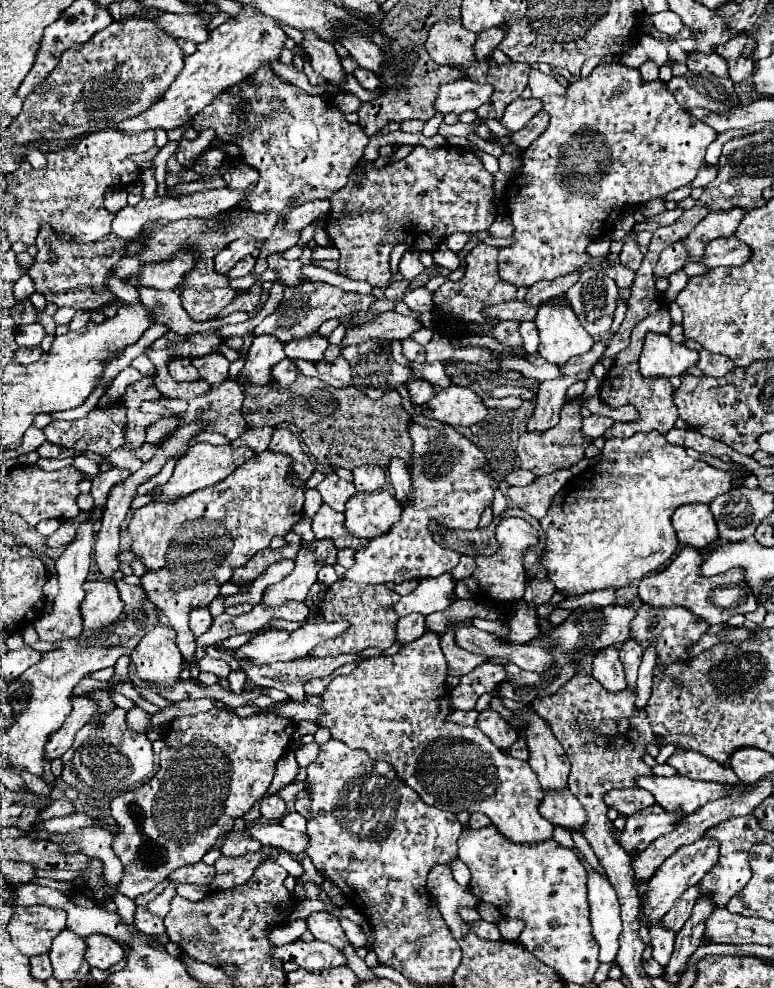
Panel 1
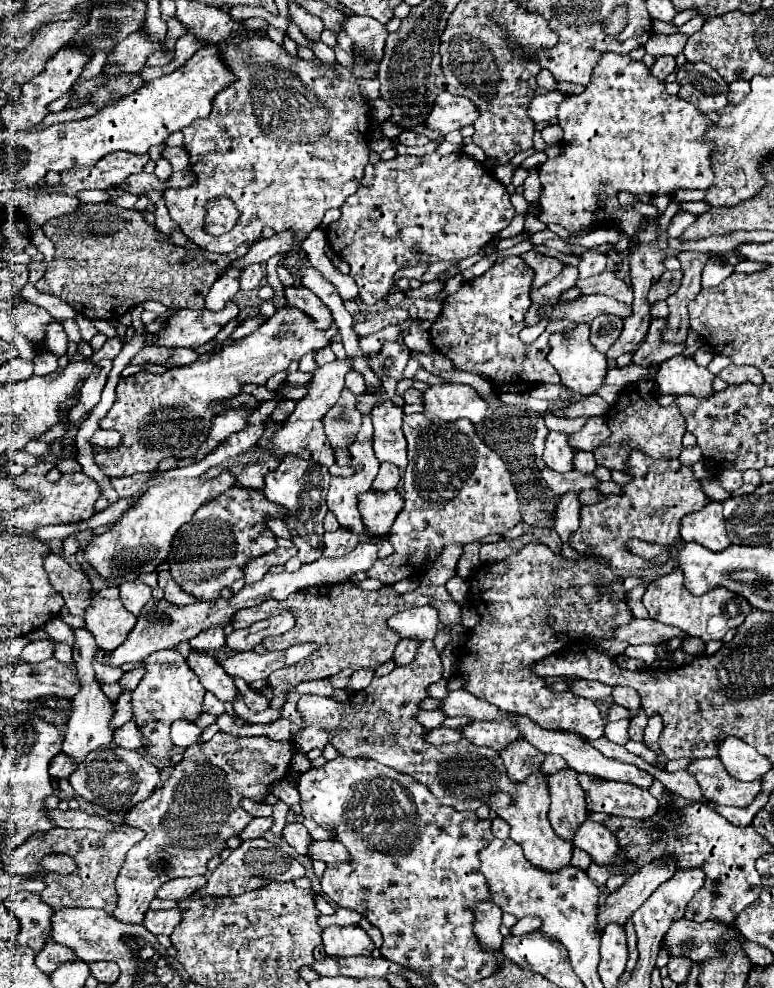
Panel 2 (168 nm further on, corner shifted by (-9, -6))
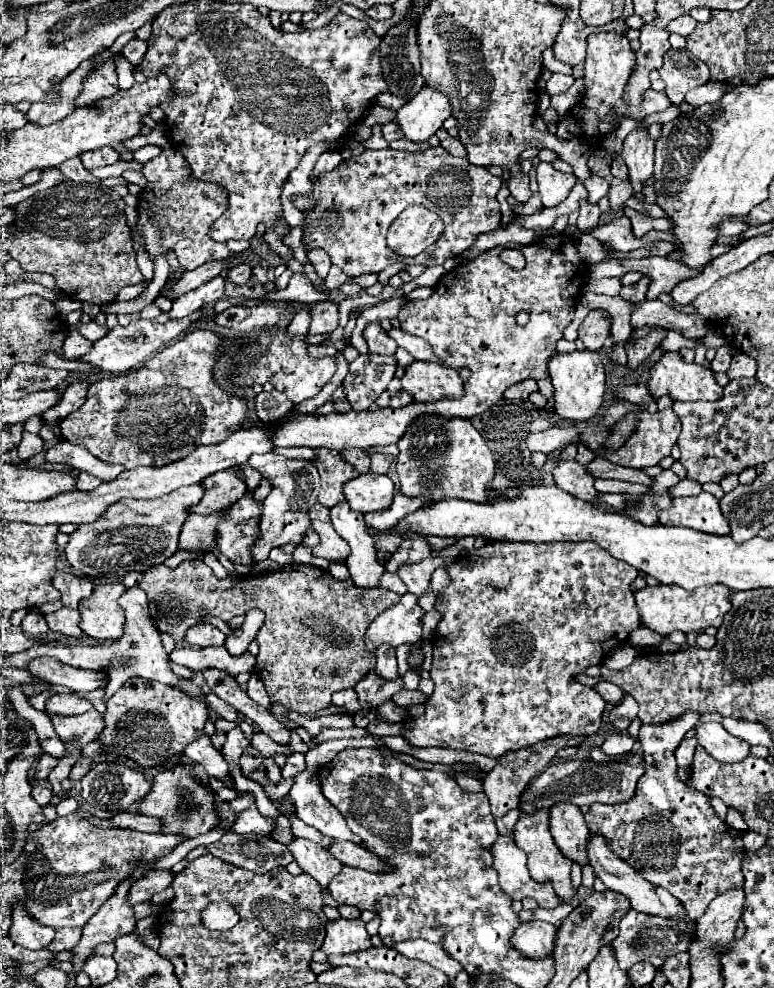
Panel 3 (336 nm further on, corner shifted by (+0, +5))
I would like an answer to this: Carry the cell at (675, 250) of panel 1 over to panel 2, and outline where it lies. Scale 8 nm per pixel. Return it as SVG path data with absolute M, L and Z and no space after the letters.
M678 269L678 271L664 271L664 275L658 279L658 283L654 283L654 287L648 293L650 303L660 301L660 299L668 299L668 295L678 291L680 281L682 281L682 269Z

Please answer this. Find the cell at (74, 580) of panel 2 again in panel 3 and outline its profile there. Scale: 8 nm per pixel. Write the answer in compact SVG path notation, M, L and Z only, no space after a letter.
M55 574L55 588L61 592L61 602L67 608L77 608L79 600L87 598L93 592L93 582L89 578L77 578L71 574Z

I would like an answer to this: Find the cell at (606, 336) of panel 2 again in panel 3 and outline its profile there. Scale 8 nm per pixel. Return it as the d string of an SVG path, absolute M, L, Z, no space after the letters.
M591 310L579 326L579 340L583 340L587 350L601 350L607 344L609 330L611 322L605 318L603 310Z

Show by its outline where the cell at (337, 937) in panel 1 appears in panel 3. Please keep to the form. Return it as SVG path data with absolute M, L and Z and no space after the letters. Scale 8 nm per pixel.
M361 918L357 920L331 920L327 924L327 934L321 950L331 956L331 954L349 954L349 952L359 952L373 948L371 936L365 930L365 922Z

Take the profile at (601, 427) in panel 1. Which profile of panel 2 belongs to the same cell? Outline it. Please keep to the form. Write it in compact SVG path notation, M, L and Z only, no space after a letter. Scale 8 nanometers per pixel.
M592 417L578 433L570 435L570 447L580 451L594 451L606 437L610 437L610 429L604 417Z

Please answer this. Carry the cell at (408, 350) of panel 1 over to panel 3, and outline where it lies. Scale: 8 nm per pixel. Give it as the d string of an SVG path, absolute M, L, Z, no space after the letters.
M361 354L349 364L349 372L343 380L343 392L347 402L355 412L369 410L381 392L387 390L387 384L395 376L395 358Z

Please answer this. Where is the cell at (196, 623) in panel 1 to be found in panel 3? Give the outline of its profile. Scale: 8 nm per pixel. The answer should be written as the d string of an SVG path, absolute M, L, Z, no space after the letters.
M201 624L201 626L193 626L189 628L189 632L185 634L185 640L191 644L191 646L199 646L199 648L207 648L207 646L223 646L227 636L211 626L211 624Z

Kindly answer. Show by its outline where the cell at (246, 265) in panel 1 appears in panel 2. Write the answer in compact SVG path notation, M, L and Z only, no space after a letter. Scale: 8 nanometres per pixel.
M252 263L250 267L244 267L242 275L240 275L240 289L250 291L250 289L258 289L262 283L262 267L258 263Z

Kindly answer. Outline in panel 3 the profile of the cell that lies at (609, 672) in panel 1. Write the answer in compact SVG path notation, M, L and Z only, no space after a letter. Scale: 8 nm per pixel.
M625 696L625 704L619 704L617 708L611 708L611 714L609 714L609 718L611 718L611 724L613 724L613 728L615 730L627 730L629 728L629 724L637 718L637 710L639 710L639 706L637 706L637 702L633 700L633 696Z

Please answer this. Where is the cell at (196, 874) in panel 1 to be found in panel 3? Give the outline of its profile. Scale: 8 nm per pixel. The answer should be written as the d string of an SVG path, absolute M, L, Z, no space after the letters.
M149 870L141 874L129 888L129 904L135 906L135 904L151 900L153 894L169 888L173 878L175 876L169 870Z

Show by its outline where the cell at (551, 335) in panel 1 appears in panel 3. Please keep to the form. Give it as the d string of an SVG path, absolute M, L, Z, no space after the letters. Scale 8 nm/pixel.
M575 350L571 354L557 354L549 360L549 374L555 386L555 412L567 424L579 424L599 418L599 408L605 400L605 370L601 364L601 356L591 350Z

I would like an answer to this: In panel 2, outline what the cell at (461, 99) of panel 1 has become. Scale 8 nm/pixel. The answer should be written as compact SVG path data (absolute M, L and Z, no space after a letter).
M444 91L434 101L434 107L426 119L426 127L450 133L466 125L472 125L476 119L478 119L478 107L472 99Z

